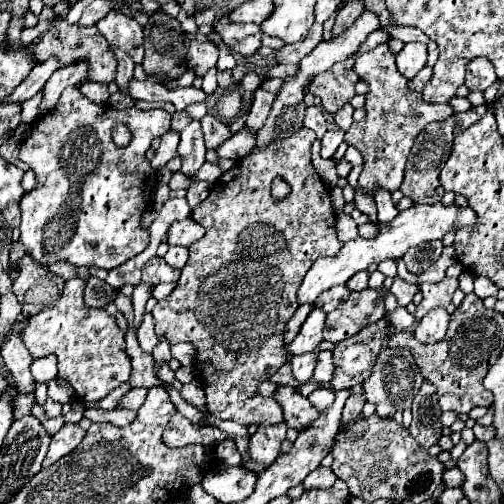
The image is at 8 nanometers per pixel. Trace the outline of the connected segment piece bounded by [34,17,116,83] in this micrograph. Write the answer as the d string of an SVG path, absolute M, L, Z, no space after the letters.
M58 17L58 21L54 21L52 29L34 45L34 53L38 57L38 63L44 59L50 59L50 57L62 57L62 65L66 65L70 61L80 61L80 57L86 57L92 65L90 77L86 81L98 81L98 83L114 81L114 73L116 73L114 53L112 53L108 41L102 37L102 33L96 27L82 29L80 25L68 25L64 17Z

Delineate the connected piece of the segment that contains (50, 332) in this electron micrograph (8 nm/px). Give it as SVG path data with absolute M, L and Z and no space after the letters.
M80 277L66 281L56 305L28 319L22 341L32 359L36 359L36 347L44 347L42 355L54 353L58 357L58 377L66 379L74 387L80 401L96 403L130 379L132 365L126 353L124 331L118 327L116 319L106 313L106 309L94 309L84 303L84 287L86 281Z

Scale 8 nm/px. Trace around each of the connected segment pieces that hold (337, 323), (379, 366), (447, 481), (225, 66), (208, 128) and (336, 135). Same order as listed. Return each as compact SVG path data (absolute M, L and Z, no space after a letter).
M364 289L358 293L350 293L348 301L328 313L324 339L330 341L344 341L364 327L380 321L386 315L384 297L374 289Z
M384 347L380 351L380 355L376 357L376 363L372 367L372 375L364 381L364 389L366 389L366 399L370 403L376 403L376 413L380 417L392 417L398 409L406 409L412 405L414 399L414 387L418 389L422 385L422 373L416 365L414 369L414 357L410 353L410 349L406 347Z
M458 467L456 469L448 469L444 473L444 485L448 485L448 487L460 487L462 481L464 481L464 475L458 471Z
M220 43L220 45L218 45L218 49L220 49L220 59L218 59L216 69L220 69L220 71L230 71L230 69L234 69L236 59L234 59L232 51L230 51L224 43Z
M206 115L202 121L202 133L204 133L204 141L206 141L206 149L214 149L220 143L224 143L226 139L230 139L230 129L228 125L220 123L218 117L214 115Z
M334 129L334 131L328 131L324 137L322 137L322 149L320 149L320 157L322 159L330 159L334 157L338 145L344 141L344 133L342 129Z

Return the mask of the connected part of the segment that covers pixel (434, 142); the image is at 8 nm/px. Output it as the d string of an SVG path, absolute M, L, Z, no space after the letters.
M478 105L478 107L468 109L466 113L452 113L444 121L432 121L430 125L426 125L426 129L422 129L422 133L414 141L414 147L410 149L408 163L406 163L406 175L404 175L404 181L402 181L400 191L404 195L412 197L416 203L426 203L426 205L438 203L438 197L444 195L444 189L438 183L438 171L442 169L444 161L450 155L452 141L454 141L456 133L460 133L462 129L470 127L472 123L476 123L484 113L486 113L486 105Z

